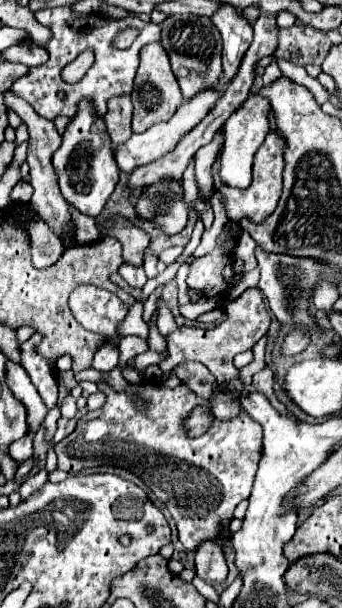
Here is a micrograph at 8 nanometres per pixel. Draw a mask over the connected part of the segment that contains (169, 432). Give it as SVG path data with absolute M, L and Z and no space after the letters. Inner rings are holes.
M98 381L98 389L106 395L106 403L98 411L88 411L84 417L76 421L76 429L62 439L62 443L56 445L58 455L58 469L66 473L78 473L80 469L92 469L102 465L116 465L132 471L136 477L140 477L146 487L166 505L170 515L176 521L180 541L186 549L194 551L200 543L216 539L220 529L232 519L234 507L250 497L254 475L258 469L258 461L262 455L262 427L250 419L246 411L240 411L238 417L220 421L214 419L210 429L200 437L190 438L187 435L185 420L194 407L202 405L210 411L210 401L198 397L186 384L181 383L174 389L164 388L152 381L140 384L130 384L124 392L116 392L110 388L108 381ZM132 395L140 395L148 404L143 412L134 406ZM126 441L134 443L136 447L126 447Z

